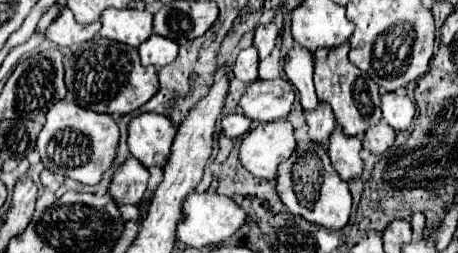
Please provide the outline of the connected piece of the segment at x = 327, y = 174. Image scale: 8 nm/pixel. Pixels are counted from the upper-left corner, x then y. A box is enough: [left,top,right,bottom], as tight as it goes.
[275,138,351,230]

